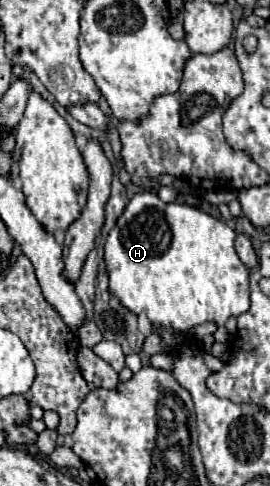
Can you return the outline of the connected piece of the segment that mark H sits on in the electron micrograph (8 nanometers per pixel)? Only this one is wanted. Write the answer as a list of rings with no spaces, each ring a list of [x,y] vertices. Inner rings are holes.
[[[154,191],[138,193],[106,237],[104,259],[110,273],[110,291],[114,291],[122,305],[130,307],[136,315],[146,313],[154,325],[170,327],[176,333],[186,333],[206,321],[224,325],[230,315],[240,315],[250,307],[248,269],[236,255],[234,237],[236,233],[228,223],[196,207],[164,203]]]

